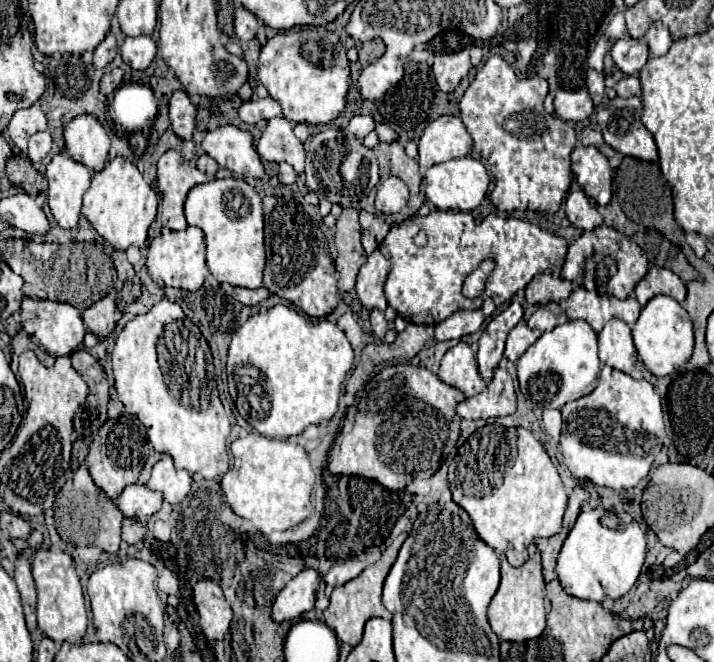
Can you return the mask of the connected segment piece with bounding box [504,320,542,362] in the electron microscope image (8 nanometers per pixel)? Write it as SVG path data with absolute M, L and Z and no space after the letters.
M522 320L520 324L516 324L516 328L512 328L512 332L508 334L508 340L506 340L506 350L504 350L504 356L510 360L510 362L518 362L518 358L540 338L540 330L530 330L526 326L526 322Z

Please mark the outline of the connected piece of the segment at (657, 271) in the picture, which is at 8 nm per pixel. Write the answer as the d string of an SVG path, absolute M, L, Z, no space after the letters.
M652 266L648 270L648 274L638 282L636 286L636 298L640 302L640 306L646 306L646 302L658 294L664 296L672 296L678 302L684 302L686 298L686 286L684 282L670 270L660 268L660 266Z

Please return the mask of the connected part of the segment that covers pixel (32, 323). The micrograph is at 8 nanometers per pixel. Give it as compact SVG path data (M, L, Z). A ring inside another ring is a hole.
M24 298L22 308L20 308L20 318L22 318L22 328L30 336L30 340L38 344L40 348L44 348L48 354L52 354L54 358L72 354L80 346L86 334L86 328L82 324L82 312L62 302Z

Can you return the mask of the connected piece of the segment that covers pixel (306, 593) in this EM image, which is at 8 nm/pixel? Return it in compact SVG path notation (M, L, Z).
M302 570L296 578L292 578L282 592L276 596L272 606L272 620L284 622L284 620L296 620L308 610L314 608L316 590L318 590L318 572L316 570Z

